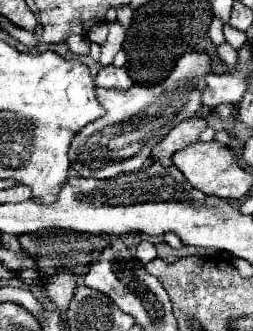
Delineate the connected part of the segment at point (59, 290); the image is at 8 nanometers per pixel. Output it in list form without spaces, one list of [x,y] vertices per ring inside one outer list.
[[[63,271],[59,275],[53,275],[51,281],[47,281],[47,285],[43,287],[43,291],[49,295],[49,299],[53,301],[55,309],[59,309],[59,313],[67,313],[69,309],[69,301],[75,293],[77,285],[75,285],[75,275]]]

